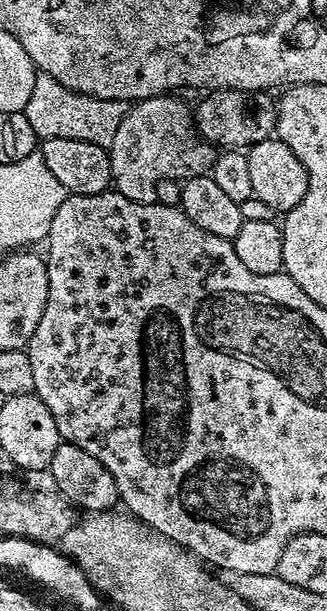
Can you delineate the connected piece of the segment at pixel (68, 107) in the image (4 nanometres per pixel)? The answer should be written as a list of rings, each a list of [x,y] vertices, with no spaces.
[[[40,73],[34,81],[34,90],[30,92],[30,101],[24,106],[26,121],[30,121],[30,129],[41,140],[54,137],[66,137],[70,141],[90,141],[90,145],[112,147],[114,133],[118,133],[118,125],[122,125],[122,117],[126,110],[123,99],[99,99],[89,95],[80,95],[63,87],[54,77]]]

